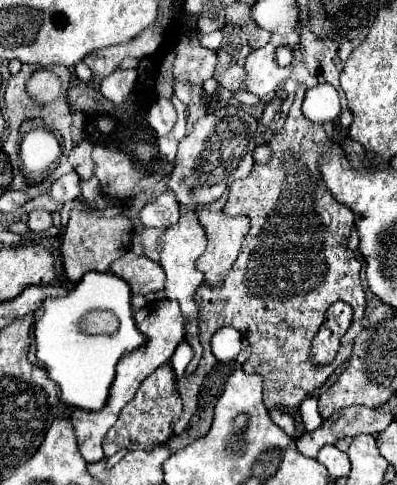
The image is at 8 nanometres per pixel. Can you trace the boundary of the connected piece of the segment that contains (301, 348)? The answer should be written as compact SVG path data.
M302 83L296 91L296 99L290 107L290 113L288 113L288 119L286 119L282 131L278 131L270 139L270 147L272 147L270 161L266 165L254 165L254 169L250 171L250 175L246 179L234 181L228 189L228 201L222 211L226 215L250 217L252 227L244 239L242 251L240 251L234 267L226 275L226 281L220 287L200 285L196 291L196 303L200 305L198 337L204 347L204 355L202 355L200 365L194 373L178 377L178 381L176 381L178 395L184 403L184 411L182 411L180 419L174 423L174 433L182 433L198 409L198 391L202 387L202 381L217 363L217 359L210 351L210 339L220 327L230 325L230 327L238 329L242 333L242 337L248 339L248 343L252 345L252 355L244 363L244 371L260 373L264 377L264 405L268 407L268 410L279 408L283 411L298 407L302 403L302 399L312 395L336 369L332 365L326 365L326 367L314 365L310 359L310 345L324 321L326 309L336 301L344 301L354 309L352 325L344 335L342 363L352 353L354 337L364 329L362 319L364 319L366 305L362 303L364 289L362 289L362 281L360 281L360 263L354 257L354 253L346 247L350 231L354 227L354 213L346 205L338 203L332 197L332 193L328 193L328 189L320 177L318 161L324 155L324 147L332 141L326 135L322 123L312 123L302 115L300 105L302 105L304 93L306 93L306 85Z

